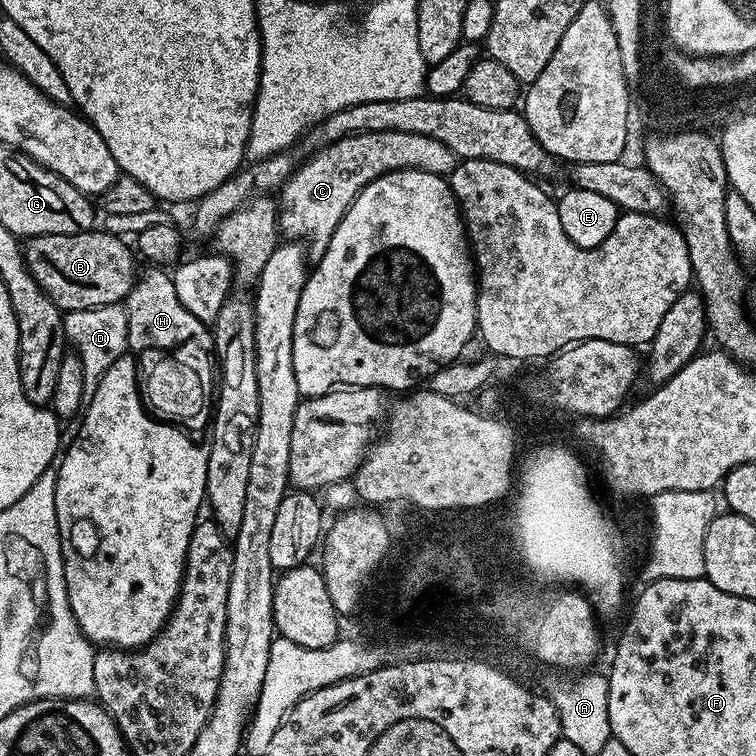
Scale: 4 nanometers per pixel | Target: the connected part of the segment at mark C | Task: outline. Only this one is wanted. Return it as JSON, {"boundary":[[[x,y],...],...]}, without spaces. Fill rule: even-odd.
{"boundary":[[[402,130],[367,132],[347,136],[338,142],[313,151],[308,161],[301,163],[278,192],[280,213],[279,235],[292,242],[306,245],[309,261],[318,262],[324,257],[338,222],[354,202],[356,195],[370,182],[391,172],[404,172],[413,168],[447,177],[456,167],[458,158],[438,138],[426,134],[402,134]]]}

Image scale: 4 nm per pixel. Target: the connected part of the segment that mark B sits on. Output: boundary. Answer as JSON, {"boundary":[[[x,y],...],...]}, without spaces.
{"boundary":[[[99,230],[82,234],[42,234],[24,244],[24,257],[30,274],[34,274],[34,282],[42,286],[44,293],[65,314],[127,301],[138,279],[137,257],[129,245],[128,248],[118,237]]]}

